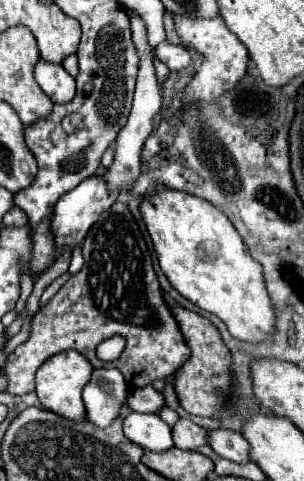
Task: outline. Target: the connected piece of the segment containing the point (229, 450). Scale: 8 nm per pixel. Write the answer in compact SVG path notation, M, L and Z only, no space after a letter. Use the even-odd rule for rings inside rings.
M216 428L216 430L208 430L208 446L218 452L222 458L234 460L234 462L248 462L248 446L246 440L234 432L234 430L226 430L226 428Z

